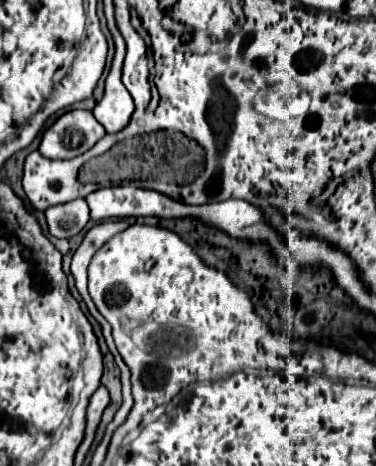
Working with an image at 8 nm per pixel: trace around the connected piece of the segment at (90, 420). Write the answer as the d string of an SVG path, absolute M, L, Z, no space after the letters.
M101 385L93 393L89 407L87 407L87 431L97 431L99 423L101 423L101 415L103 415L107 405L109 405L109 391L107 391L107 387Z

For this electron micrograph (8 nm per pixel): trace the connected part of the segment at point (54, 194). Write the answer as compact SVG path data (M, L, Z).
M91 149L83 155L77 155L75 159L57 159L57 161L43 157L39 151L29 153L25 159L25 169L23 169L23 189L29 201L33 203L33 207L39 211L45 211L51 205L67 203L77 197L87 197L91 191L97 191L101 183L83 183L79 179L79 171L89 159L91 159Z

